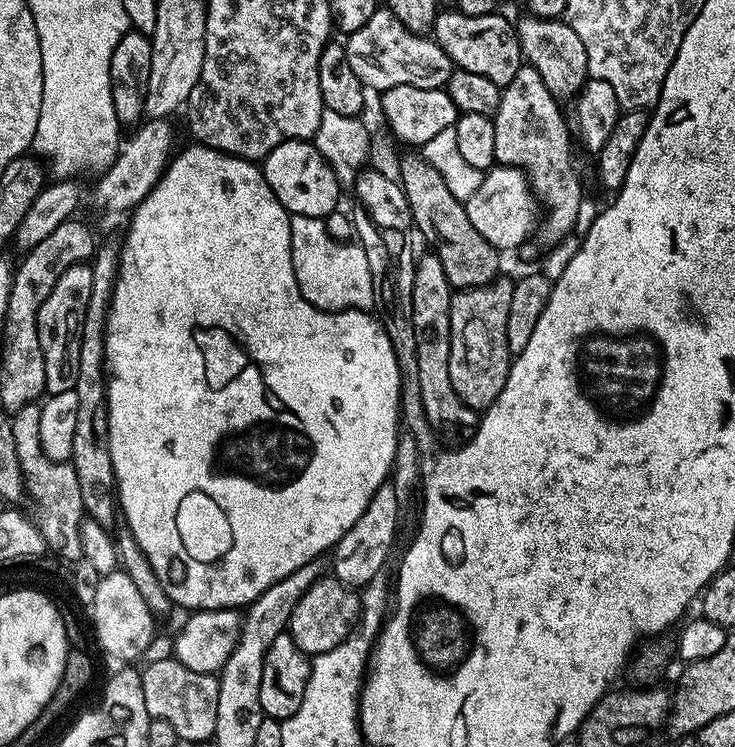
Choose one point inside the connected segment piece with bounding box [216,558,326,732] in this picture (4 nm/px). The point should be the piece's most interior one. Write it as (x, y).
(239, 707)

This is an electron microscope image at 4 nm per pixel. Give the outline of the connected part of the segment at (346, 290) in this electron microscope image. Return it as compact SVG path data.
M306 214L292 216L288 222L294 278L302 298L324 312L345 312L351 308L366 312L375 309L378 304L378 284L370 270L363 244L347 244L339 240L324 224L327 223L321 217Z

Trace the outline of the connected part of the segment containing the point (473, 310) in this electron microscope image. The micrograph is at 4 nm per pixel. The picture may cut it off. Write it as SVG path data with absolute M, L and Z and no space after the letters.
M497 278L486 284L473 288L461 288L453 291L450 302L450 378L454 382L454 390L465 404L483 410L490 407L498 398L502 386L506 386L510 355L508 356L508 332L510 336L510 298L513 281Z

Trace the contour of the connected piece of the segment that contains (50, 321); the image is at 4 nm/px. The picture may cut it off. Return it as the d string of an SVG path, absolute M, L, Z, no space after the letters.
M81 262L70 266L70 270L58 278L54 290L50 290L46 302L42 302L38 310L36 325L38 342L42 342L42 358L46 362L44 391L48 396L75 388L78 382L78 350L82 346L82 330L93 278L91 263Z

